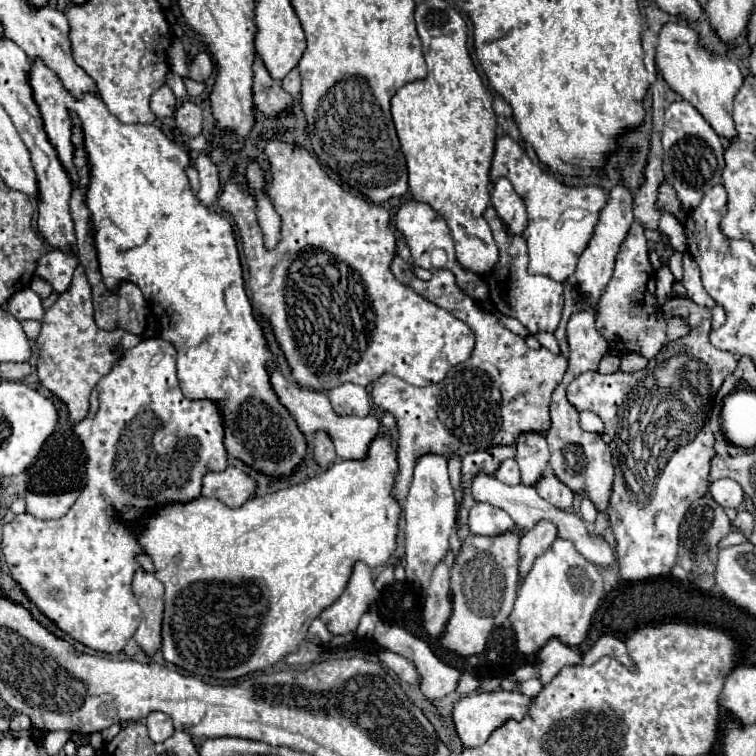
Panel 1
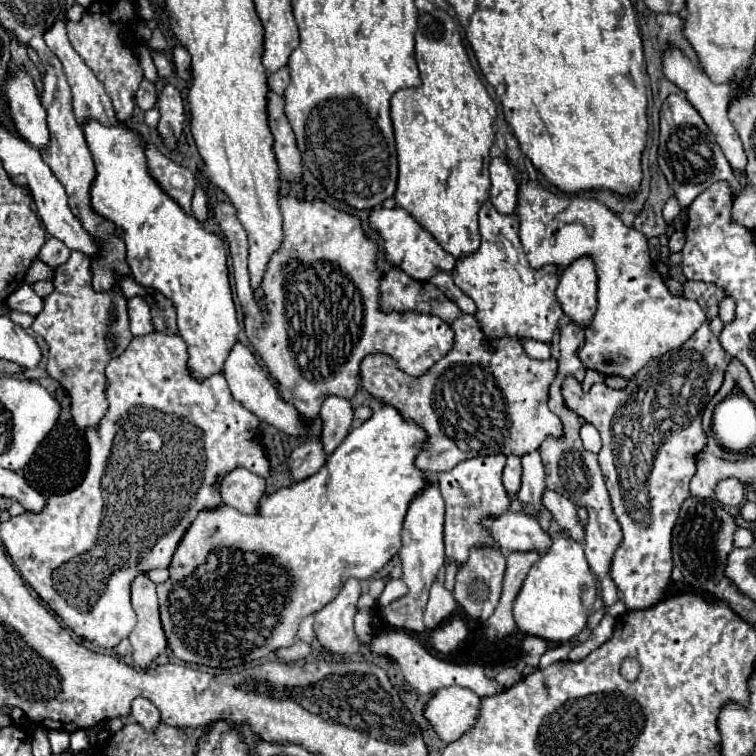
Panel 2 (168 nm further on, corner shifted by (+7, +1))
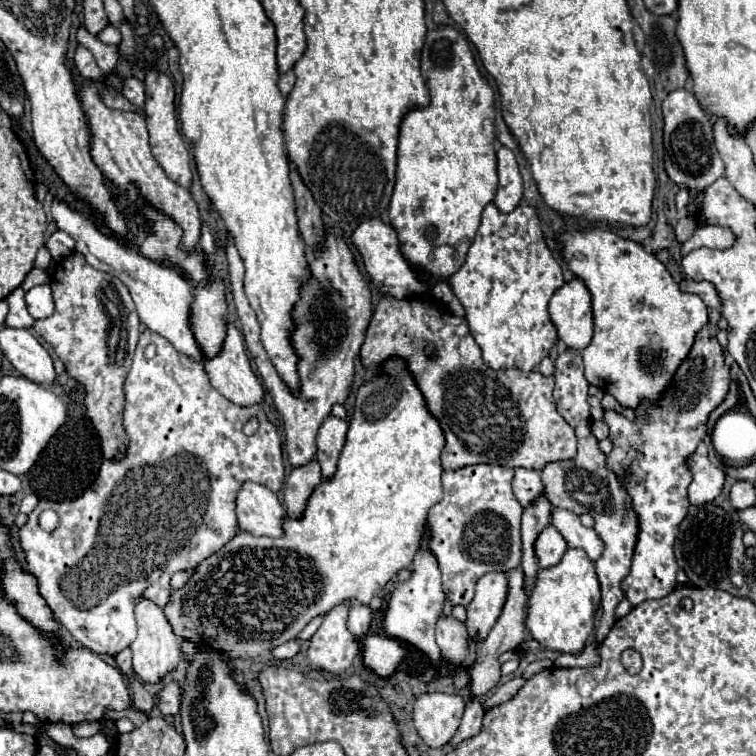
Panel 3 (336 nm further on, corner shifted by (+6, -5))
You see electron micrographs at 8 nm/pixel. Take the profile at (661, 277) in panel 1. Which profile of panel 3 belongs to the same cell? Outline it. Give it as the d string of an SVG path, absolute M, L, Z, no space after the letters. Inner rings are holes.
M706 225L706 227L698 227L694 231L694 235L682 243L682 249L680 249L680 255L688 255L692 251L692 245L698 245L698 247L710 247L710 249L726 249L734 243L734 233L726 227L714 227L714 225Z

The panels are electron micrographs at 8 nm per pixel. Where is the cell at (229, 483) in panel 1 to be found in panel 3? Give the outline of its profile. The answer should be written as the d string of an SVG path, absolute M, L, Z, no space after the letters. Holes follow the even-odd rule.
M246 481L236 495L236 515L242 531L256 537L282 537L282 519L286 511L278 503L276 493L268 487Z

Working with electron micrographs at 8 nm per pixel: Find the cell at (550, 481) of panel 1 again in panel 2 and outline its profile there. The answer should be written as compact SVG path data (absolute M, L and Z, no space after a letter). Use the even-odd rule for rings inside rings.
M545 491L543 507L549 509L549 513L557 521L557 525L561 525L563 533L567 533L575 541L585 539L585 529L577 517L577 507L567 497L563 497L555 491Z

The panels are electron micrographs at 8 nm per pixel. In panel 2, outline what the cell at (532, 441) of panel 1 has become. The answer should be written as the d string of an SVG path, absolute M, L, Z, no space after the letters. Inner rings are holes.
M537 451L527 453L521 457L523 463L523 485L521 491L517 493L517 499L525 509L529 509L529 515L537 513L541 509L541 497L545 491L545 469L541 463L541 457Z

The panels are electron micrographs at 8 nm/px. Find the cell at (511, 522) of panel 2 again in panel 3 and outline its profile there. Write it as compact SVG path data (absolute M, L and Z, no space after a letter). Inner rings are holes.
M548 525L544 531L540 531L540 535L536 537L536 543L534 543L538 565L542 569L556 565L562 559L566 549L568 549L568 545L562 539L562 535L558 535L558 529L554 525Z

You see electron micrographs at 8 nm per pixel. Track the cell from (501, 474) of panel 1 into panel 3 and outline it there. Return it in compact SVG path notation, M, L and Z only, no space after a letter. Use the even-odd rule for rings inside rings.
M516 467L514 469L514 479L512 479L512 491L514 491L514 495L516 495L516 499L520 501L522 507L530 505L538 495L544 493L540 473Z

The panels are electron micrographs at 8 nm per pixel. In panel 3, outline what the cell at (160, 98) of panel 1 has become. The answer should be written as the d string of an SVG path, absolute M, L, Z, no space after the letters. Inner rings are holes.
M126 79L122 93L124 93L124 97L126 97L132 105L144 107L144 103L146 103L146 91L144 91L144 83L140 83L138 79Z

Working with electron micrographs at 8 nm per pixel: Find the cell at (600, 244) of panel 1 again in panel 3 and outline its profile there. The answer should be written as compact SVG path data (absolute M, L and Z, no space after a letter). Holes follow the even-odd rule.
M574 277L564 283L550 299L550 317L558 329L558 337L578 351L582 351L594 329L592 295L582 279Z

